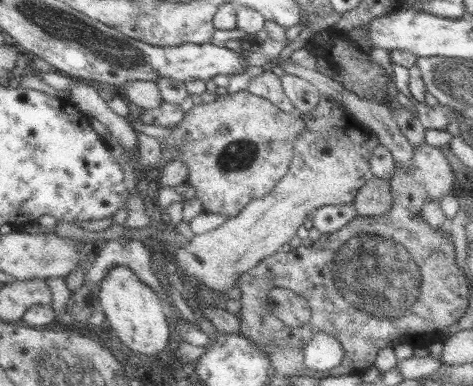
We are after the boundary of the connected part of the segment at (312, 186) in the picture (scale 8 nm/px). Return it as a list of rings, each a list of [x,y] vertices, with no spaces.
[[[323,95],[321,103],[312,112],[302,114],[302,118],[307,124],[307,131],[298,137],[298,142],[295,144],[294,164],[291,164],[290,172],[282,182],[268,196],[254,199],[240,216],[229,218],[217,230],[192,235],[189,244],[178,251],[175,258],[188,283],[197,280],[198,283],[221,293],[236,289],[243,275],[257,268],[266,258],[281,253],[284,244],[290,244],[298,236],[298,230],[306,224],[306,220],[313,218],[319,208],[330,204],[354,203],[362,188],[375,176],[372,163],[374,150],[382,142],[377,135],[368,131],[365,142],[364,140],[354,142],[354,136],[350,136],[350,132],[345,130],[346,126],[355,125],[362,129],[364,127],[351,118],[348,112],[344,113],[343,108],[334,98]]]

